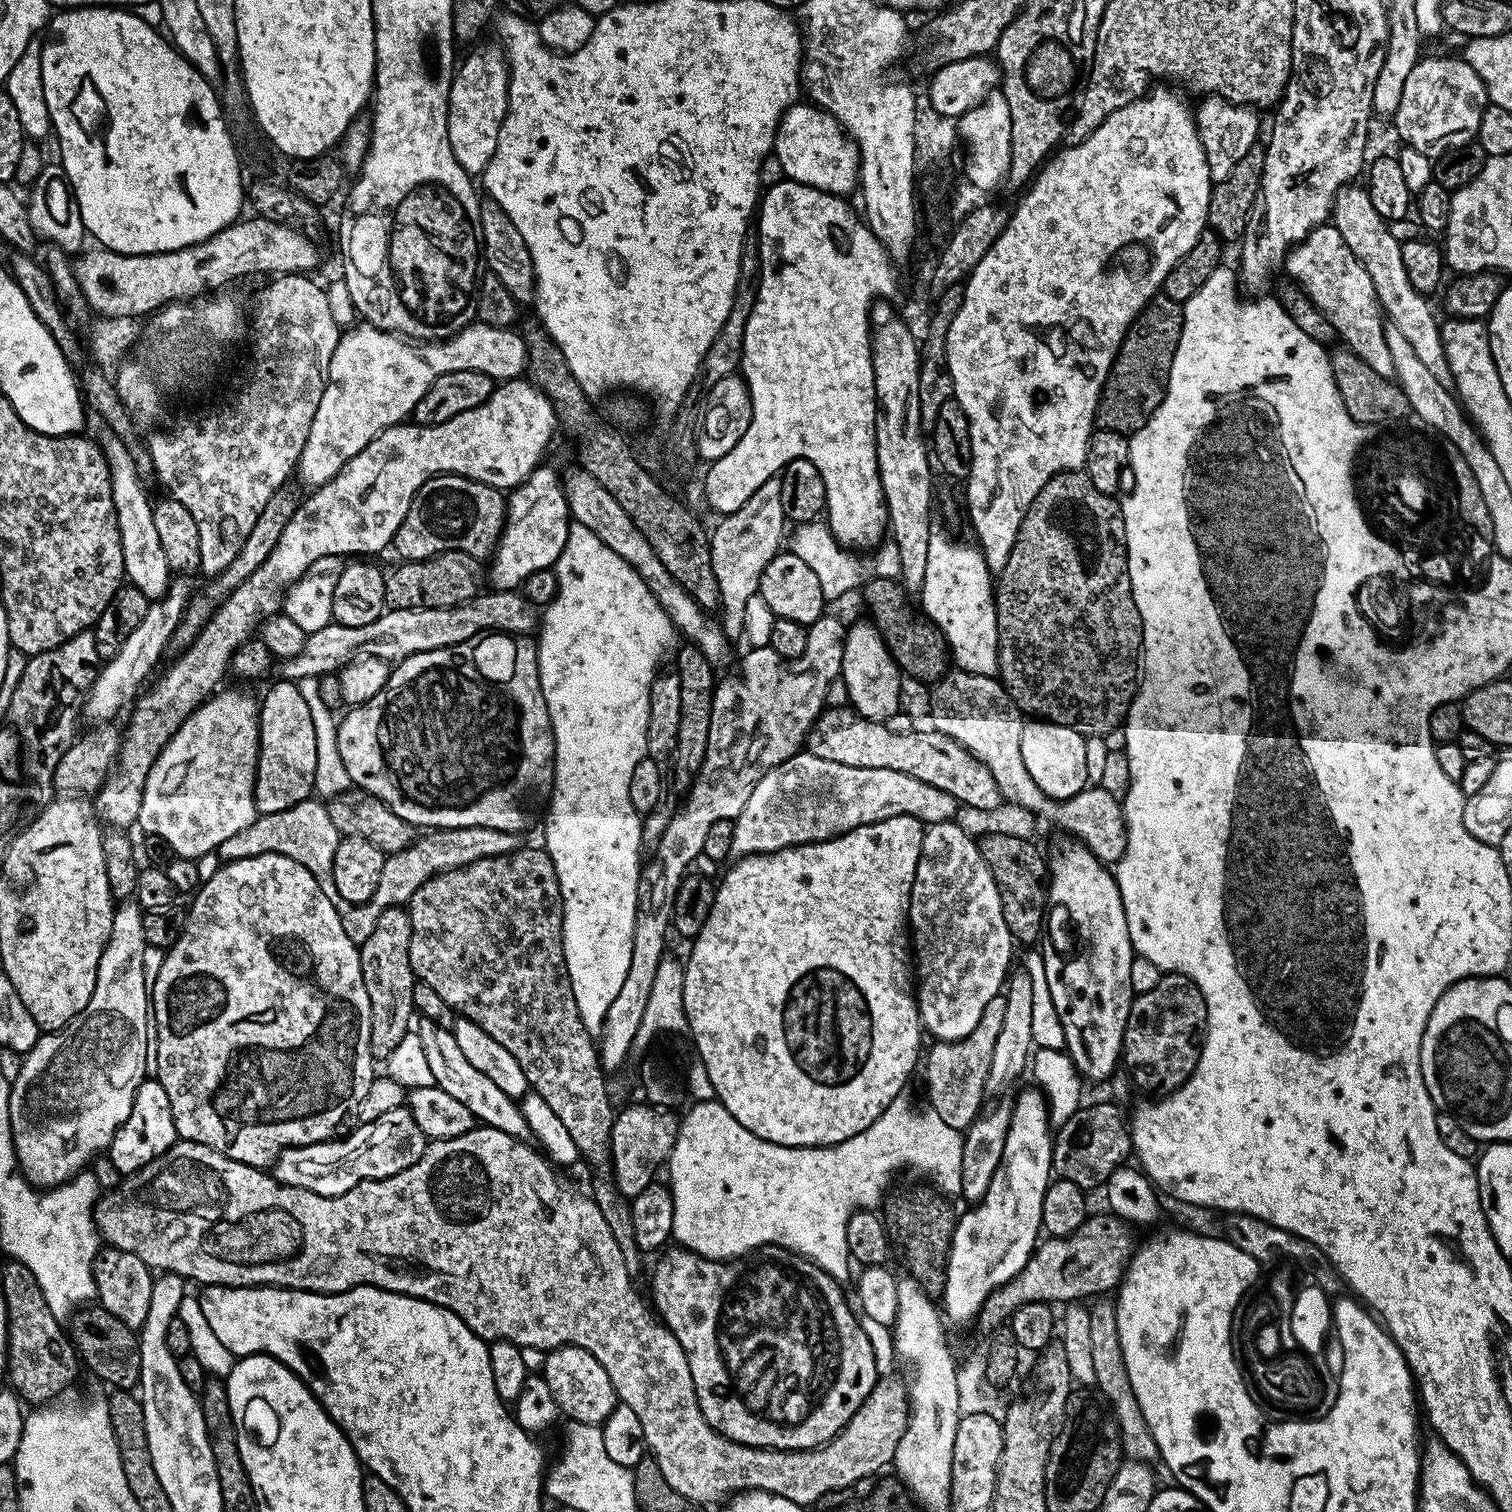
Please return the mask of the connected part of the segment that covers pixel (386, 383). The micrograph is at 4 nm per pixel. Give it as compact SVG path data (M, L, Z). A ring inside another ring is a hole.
M360 322L349 327L340 337L340 345L330 358L330 366L326 373L322 402L318 402L318 410L314 414L314 422L310 426L310 434L306 438L306 446L300 455L298 477L308 490L318 490L328 484L330 478L338 474L378 434L396 424L405 423L412 411L418 406L420 399L430 390L430 386L442 374L450 374L454 370L478 370L486 374L493 382L519 380L525 375L528 366L528 347L523 335L512 328L495 328L479 322L473 322L461 330L457 336L439 342L409 342L395 332L384 332L370 323Z

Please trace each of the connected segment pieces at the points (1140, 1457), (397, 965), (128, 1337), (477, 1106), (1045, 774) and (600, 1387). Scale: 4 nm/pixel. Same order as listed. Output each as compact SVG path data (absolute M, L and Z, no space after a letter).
M1108 1298L1097 1299L1093 1304L1096 1305L1091 1305L1088 1308L1088 1313L1090 1314L1095 1387L1108 1399L1112 1415L1116 1417L1123 1455L1128 1460L1137 1460L1139 1464L1155 1465L1160 1460L1160 1451L1154 1442L1154 1434L1150 1434L1150 1426L1146 1426L1142 1406L1138 1406L1138 1398L1134 1398L1134 1386L1130 1386L1130 1374L1126 1370L1126 1358L1122 1358L1122 1342L1118 1342L1116 1305Z
M403 907L384 910L378 918L370 938L359 945L362 962L362 982L366 982L366 994L370 994L370 1010L376 1008L376 1020L406 1020L413 1023L414 1005L412 990L414 977L410 966L410 938L412 923Z
M84 1306L71 1317L70 1339L76 1345L83 1365L116 1390L132 1390L139 1385L142 1354L137 1333L127 1328L114 1314L99 1306Z
M421 1019L419 1023L418 1035L422 1042L422 1050L426 1050L430 1074L434 1074L435 1087L446 1090L450 1098L458 1098L458 1102L462 1102L462 1106L466 1106L466 1110L470 1110L481 1125L497 1128L517 1138L527 1137L530 1131L521 1112L521 1105L502 1090L498 1090L498 1087L486 1078L486 1074L470 1066L470 1062L466 1060L461 1047L455 1041L454 1032L439 1028L434 1021L428 1019Z
M1039 718L1029 719L1025 723L1022 730L1022 758L1030 778L1034 778L1034 782L1038 782L1038 786L1050 798L1069 800L1086 787L1085 753L1085 736L1078 730L1070 730L1070 726L1052 724L1049 720Z
M563 1344L560 1348L551 1349L545 1355L542 1375L546 1386L550 1386L550 1394L554 1398L559 1415L561 1417L569 1416L567 1419L571 1423L601 1425L606 1418L610 1418L610 1414L616 1409L618 1401L614 1382L610 1382L610 1374L606 1374L606 1366L602 1366L602 1362L598 1362L598 1358L594 1358L594 1354L590 1354L578 1346Z

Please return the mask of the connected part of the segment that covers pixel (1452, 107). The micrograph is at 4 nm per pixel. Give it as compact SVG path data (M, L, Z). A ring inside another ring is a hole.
M1421 58L1414 70L1410 70L1410 78L1406 78L1402 102L1398 102L1394 117L1396 132L1407 147L1435 158L1476 140L1480 115L1488 103L1488 92L1482 78L1478 78L1476 71L1463 58Z

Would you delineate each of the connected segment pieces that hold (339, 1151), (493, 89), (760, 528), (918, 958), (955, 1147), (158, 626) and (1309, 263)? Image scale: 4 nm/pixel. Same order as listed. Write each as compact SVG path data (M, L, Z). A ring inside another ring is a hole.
M406 1106L382 1114L382 1118L361 1123L347 1136L301 1148L288 1148L272 1165L271 1175L279 1184L310 1190L323 1196L341 1196L364 1180L390 1178L418 1162L426 1147L426 1137Z
M499 47L480 48L463 57L452 78L448 99L448 137L454 158L469 174L482 174L498 146L504 115L508 109L508 62Z
M773 478L762 482L762 486L758 486L758 490L754 490L754 494L750 494L750 498L738 510L734 510L729 516L723 517L719 522L720 525L710 532L710 543L712 545L711 558L714 566L714 578L718 582L718 590L720 591L719 611L724 612L724 622L722 621L722 629L729 641L738 641L744 635L744 619L746 618L746 602L750 602L752 596L757 595L759 590L759 579L762 578L762 572L769 565L770 560L774 558L777 552L781 551L783 542L786 540L786 532L784 536L784 527L786 521L784 511L782 510L782 486L779 479Z
M947 820L941 824L930 824L925 827L922 850L920 851L918 866L914 874L914 886L910 890L908 927L910 929L910 948L914 953L914 991L916 1002L919 1004L920 1022L923 1031L928 1036L936 1036L932 1038L937 1041L966 1038L966 1034L970 1034L970 1030L974 1030L974 1026L978 1026L978 1022L982 1018L982 1010L986 1010L986 1002L990 1002L990 998L1001 995L1002 989L1005 987L1010 975L1010 969L1013 967L1011 964L1014 941L1010 930L1006 926L1006 918L1002 918L1002 898L998 894L998 886L990 874L990 866L986 866L986 862L982 858L979 843L975 839L971 840L968 837L967 830L960 825L960 822Z
M904 1094L896 1096L886 1106L885 1112L861 1133L828 1148L791 1148L766 1142L746 1130L746 1126L742 1126L742 1122L738 1122L738 1118L734 1118L719 1099L693 1103L693 1108L680 1120L672 1153L666 1161L666 1184L672 1189L674 1198L672 1240L679 1247L708 1260L743 1258L765 1246L787 1248L797 1256L813 1260L835 1280L847 1281L850 1257L846 1226L852 1213L879 1209L880 1199L892 1175L902 1171L904 1164L912 1164L914 1171L936 1180L934 1188L937 1193L948 1198L953 1192L962 1193L962 1133L946 1126L936 1112L915 1112L906 1097Z
M184 578L173 579L168 592L160 599L149 603L146 618L142 618L142 622L138 622L138 626L134 626L134 630L113 660L107 661L101 667L86 701L87 719L89 716L90 719L94 720L92 722L115 721L112 719L124 707L127 709L137 699L138 693L145 687L145 685L143 686L144 679L155 670L160 655L165 655L168 640L174 634L174 630L184 613L184 608L194 591L193 585L188 585L186 581L188 580Z
M1331 222L1318 225L1310 236L1289 248L1282 268L1292 275L1291 283L1304 291L1328 319L1333 333L1348 343L1345 344L1347 351L1362 358L1362 362L1377 374L1395 377L1394 358L1390 358L1390 346L1386 346L1384 333L1386 317L1376 299L1374 282L1370 282L1370 274L1366 274L1362 262L1358 262Z

